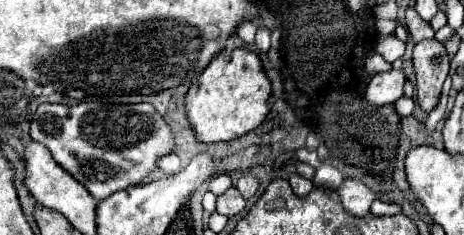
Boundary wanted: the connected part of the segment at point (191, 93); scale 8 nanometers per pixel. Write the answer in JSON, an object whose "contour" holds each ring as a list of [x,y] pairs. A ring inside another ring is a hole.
{"contour":[[[252,50],[220,52],[212,58],[208,68],[190,86],[184,104],[188,122],[198,142],[224,142],[234,140],[254,130],[268,114],[270,80],[262,70],[262,62]]]}

